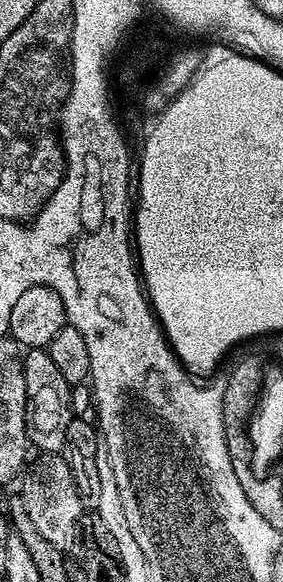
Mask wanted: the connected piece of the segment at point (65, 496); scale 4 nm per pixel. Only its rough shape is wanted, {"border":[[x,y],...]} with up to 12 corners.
{"border":[[40,453],[22,477],[30,523],[72,548],[82,498],[67,456]]}

